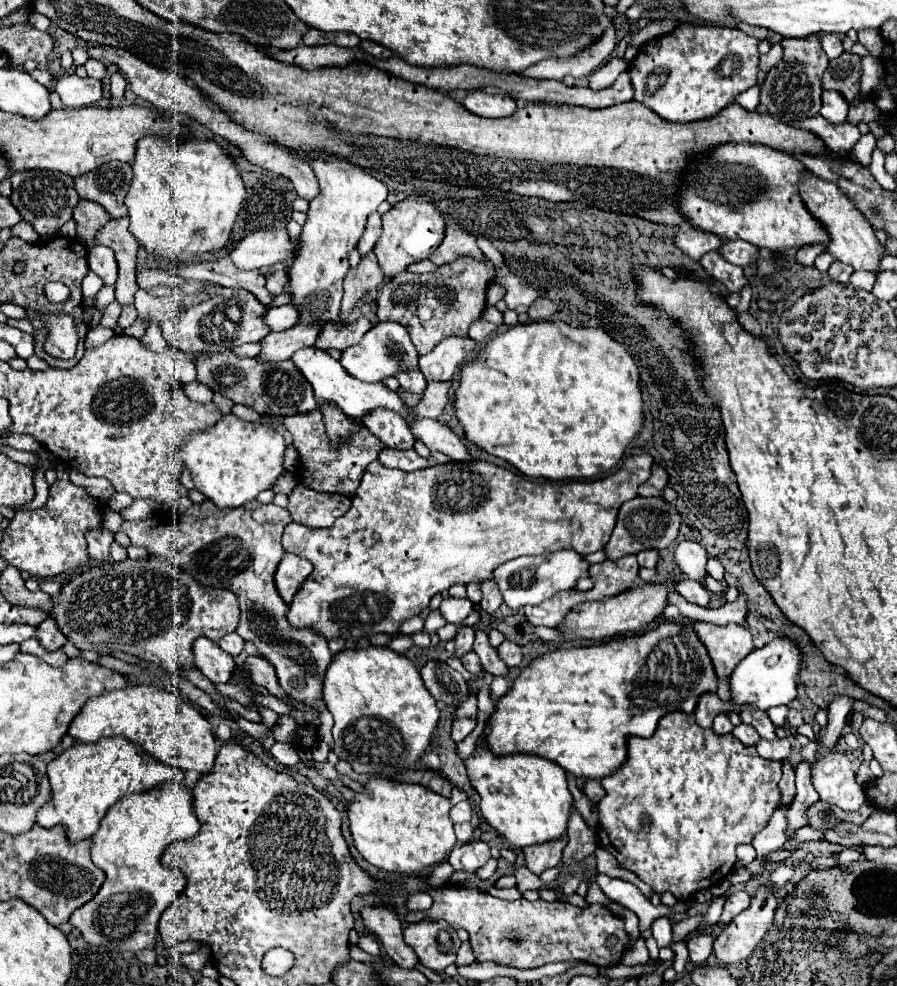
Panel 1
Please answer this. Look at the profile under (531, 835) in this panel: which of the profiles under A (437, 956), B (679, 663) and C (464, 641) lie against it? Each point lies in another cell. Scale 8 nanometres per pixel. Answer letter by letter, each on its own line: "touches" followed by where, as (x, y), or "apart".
A: apart
B: touches (527, 753)
C: apart

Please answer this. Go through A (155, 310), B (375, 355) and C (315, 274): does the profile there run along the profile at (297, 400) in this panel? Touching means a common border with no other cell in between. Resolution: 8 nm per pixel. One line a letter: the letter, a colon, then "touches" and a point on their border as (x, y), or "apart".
A: apart
B: apart
C: apart

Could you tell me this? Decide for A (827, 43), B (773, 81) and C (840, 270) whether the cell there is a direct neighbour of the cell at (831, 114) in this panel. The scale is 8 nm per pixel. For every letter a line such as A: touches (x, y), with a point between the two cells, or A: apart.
A: apart
B: touches (821, 102)
C: apart

